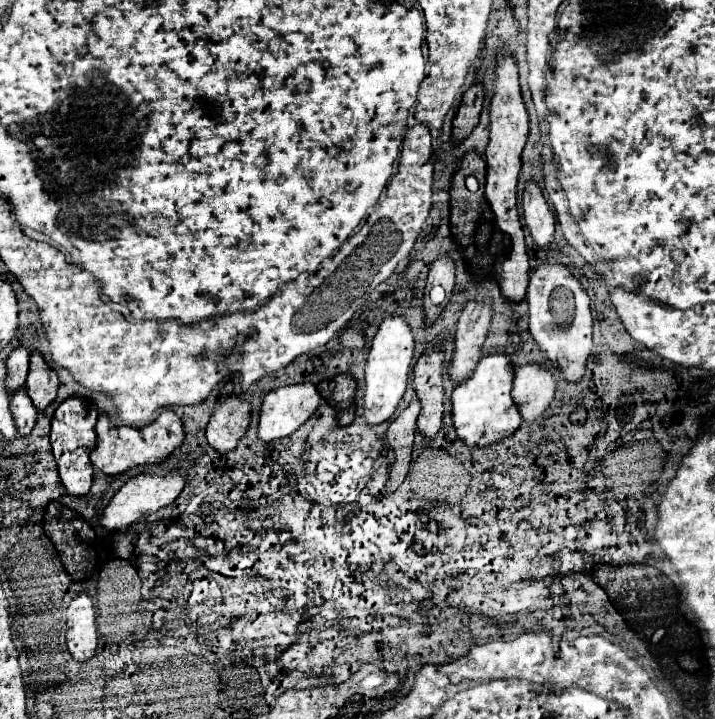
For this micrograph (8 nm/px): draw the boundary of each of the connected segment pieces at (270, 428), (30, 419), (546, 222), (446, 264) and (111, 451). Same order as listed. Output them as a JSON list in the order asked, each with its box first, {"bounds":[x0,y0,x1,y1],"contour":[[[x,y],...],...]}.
[{"bounds":[259,382,321,442],"contour":[[[311,382],[271,390],[263,398],[259,416],[259,438],[271,442],[293,434],[317,410],[321,394]]]},{"bounds":[11,388,37,434],"contour":[[[19,388],[19,390],[15,390],[15,394],[11,394],[11,412],[15,416],[19,434],[29,434],[35,424],[37,410],[35,410],[31,398],[27,396],[25,388]]]},{"bounds":[523,180,555,246],"contour":[[[529,180],[525,184],[523,218],[525,218],[525,224],[527,224],[533,240],[539,246],[549,246],[553,240],[555,218],[553,218],[553,212],[535,180]]]},{"bounds":[427,254,455,296],"contour":[[[443,254],[439,256],[433,264],[431,264],[431,270],[429,270],[429,278],[427,278],[427,292],[441,284],[447,292],[447,296],[451,296],[453,292],[453,286],[455,286],[455,264],[453,264],[453,258]]]},{"bounds":[91,410,183,474],"contour":[[[163,410],[155,422],[145,428],[131,428],[131,426],[113,426],[111,418],[101,412],[99,422],[95,426],[97,444],[91,450],[91,462],[105,474],[119,474],[139,464],[155,464],[165,460],[177,446],[183,442],[183,422],[173,410]]]}]

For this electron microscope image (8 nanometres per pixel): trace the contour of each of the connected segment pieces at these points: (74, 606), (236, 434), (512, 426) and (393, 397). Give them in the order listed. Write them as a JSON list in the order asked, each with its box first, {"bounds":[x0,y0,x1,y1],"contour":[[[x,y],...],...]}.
[{"bounds":[67,592,95,660],"contour":[[[87,592],[77,594],[67,608],[67,648],[75,660],[87,660],[95,654],[95,606]]]},{"bounds":[207,394,251,452],"contour":[[[233,394],[221,396],[207,424],[207,442],[217,452],[233,450],[239,438],[247,432],[249,420],[251,420],[251,410],[247,402],[241,402]]]},{"bounds":[453,350,521,446],"contour":[[[491,350],[487,352],[477,368],[473,370],[467,382],[459,382],[453,390],[453,426],[457,428],[457,436],[467,446],[487,446],[509,434],[513,434],[521,424],[519,408],[511,398],[513,386],[513,366],[511,356],[507,352]]]},{"bounds":[365,314,413,426],"contour":[[[393,314],[385,316],[369,350],[367,368],[365,368],[365,422],[375,426],[389,420],[405,394],[409,380],[409,366],[413,360],[413,334],[411,326],[405,322],[405,316]]]}]

